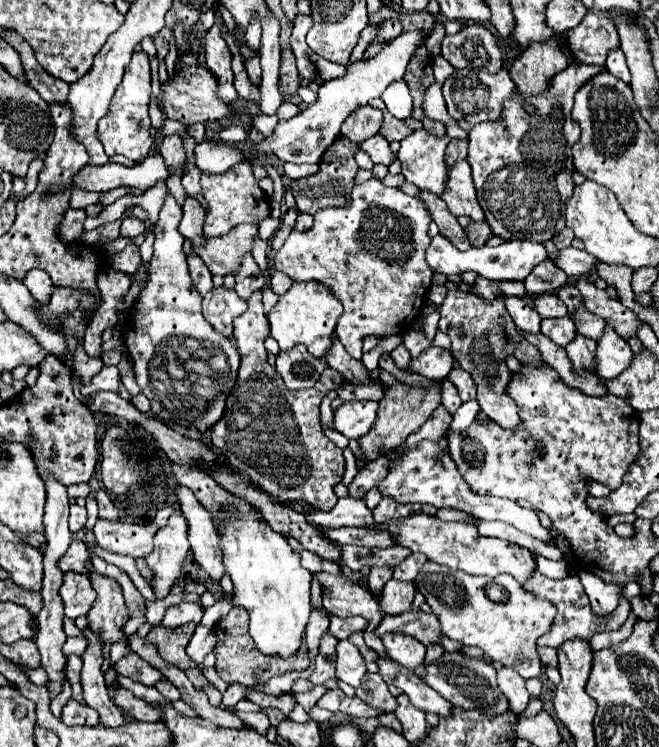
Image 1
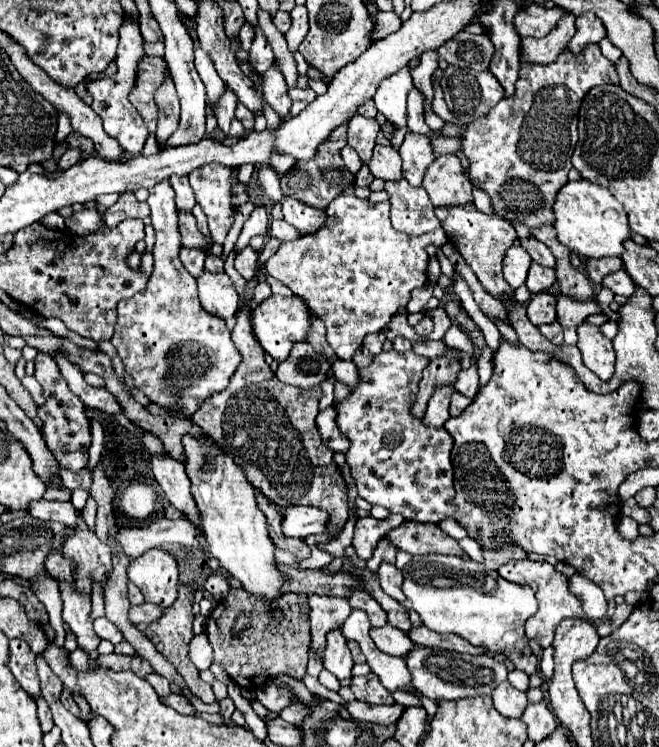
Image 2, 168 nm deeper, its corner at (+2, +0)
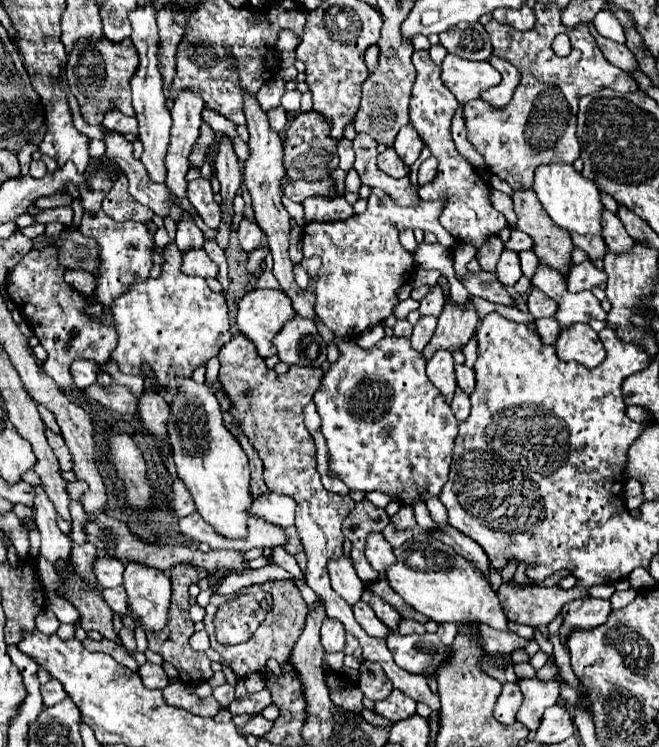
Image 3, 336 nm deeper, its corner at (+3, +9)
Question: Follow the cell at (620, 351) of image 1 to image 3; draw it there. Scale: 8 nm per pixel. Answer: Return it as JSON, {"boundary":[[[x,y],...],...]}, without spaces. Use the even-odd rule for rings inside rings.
{"boundary":[[[585,323],[563,329],[555,343],[555,349],[563,361],[577,361],[587,369],[599,367],[607,357],[601,339]]]}

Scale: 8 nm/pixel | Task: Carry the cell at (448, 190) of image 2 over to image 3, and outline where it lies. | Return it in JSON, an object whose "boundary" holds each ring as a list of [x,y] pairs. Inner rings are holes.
{"boundary":[[[429,157],[427,161],[423,161],[421,163],[421,167],[419,167],[419,185],[427,185],[427,183],[431,183],[433,179],[437,177],[437,157]]]}

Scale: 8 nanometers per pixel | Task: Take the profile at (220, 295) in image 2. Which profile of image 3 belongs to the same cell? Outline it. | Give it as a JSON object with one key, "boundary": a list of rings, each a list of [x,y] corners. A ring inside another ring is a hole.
{"boundary":[[[195,249],[195,251],[187,251],[183,255],[183,273],[187,275],[197,275],[203,279],[217,279],[219,277],[219,267],[207,257],[207,253],[203,249]]]}

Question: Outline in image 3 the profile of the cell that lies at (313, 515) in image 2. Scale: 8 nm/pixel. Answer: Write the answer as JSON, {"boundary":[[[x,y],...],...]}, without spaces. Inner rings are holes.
{"boundary":[[[269,493],[255,499],[249,513],[269,523],[275,523],[279,527],[291,527],[295,523],[295,509],[297,509],[297,503],[293,499]]]}

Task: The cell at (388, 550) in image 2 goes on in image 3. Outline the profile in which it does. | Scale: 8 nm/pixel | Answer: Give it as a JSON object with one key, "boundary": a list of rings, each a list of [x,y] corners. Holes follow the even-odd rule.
{"boundary":[[[401,505],[401,509],[391,517],[391,523],[395,527],[395,531],[405,531],[405,529],[413,529],[417,525],[415,515],[413,515],[413,507],[405,507]]]}

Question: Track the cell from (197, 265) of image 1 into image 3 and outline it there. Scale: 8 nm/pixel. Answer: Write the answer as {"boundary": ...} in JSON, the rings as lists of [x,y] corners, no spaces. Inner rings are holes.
{"boundary":[[[185,213],[185,219],[177,225],[177,237],[175,243],[179,251],[191,251],[203,247],[203,233],[201,229],[191,221],[191,217]]]}

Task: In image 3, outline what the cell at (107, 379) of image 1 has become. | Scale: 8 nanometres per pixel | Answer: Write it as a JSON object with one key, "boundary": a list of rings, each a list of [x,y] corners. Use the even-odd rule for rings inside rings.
{"boundary":[[[77,359],[71,367],[71,375],[75,379],[75,385],[81,389],[85,389],[97,381],[97,377],[99,377],[97,371],[101,371],[101,365],[97,365],[93,361],[83,361],[83,359]]]}

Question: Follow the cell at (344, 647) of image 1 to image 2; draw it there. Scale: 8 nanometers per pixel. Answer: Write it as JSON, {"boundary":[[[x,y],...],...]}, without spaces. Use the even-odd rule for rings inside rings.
{"boundary":[[[330,630],[326,634],[326,648],[324,648],[324,668],[332,672],[338,680],[352,676],[352,656],[346,646],[346,638],[340,630]]]}

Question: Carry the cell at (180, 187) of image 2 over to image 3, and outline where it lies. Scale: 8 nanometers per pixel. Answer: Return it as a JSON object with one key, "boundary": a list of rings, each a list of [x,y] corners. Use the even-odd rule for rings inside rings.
{"boundary":[[[183,89],[171,107],[173,129],[169,143],[169,159],[167,163],[167,181],[165,185],[179,197],[187,197],[187,171],[189,171],[189,155],[199,137],[203,99],[197,91]]]}

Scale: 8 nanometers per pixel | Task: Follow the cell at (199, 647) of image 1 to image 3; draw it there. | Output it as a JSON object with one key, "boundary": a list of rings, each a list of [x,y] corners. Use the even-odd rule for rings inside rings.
{"boundary":[[[203,629],[203,631],[193,633],[191,639],[189,639],[189,643],[191,643],[191,647],[195,651],[207,651],[209,649],[209,635],[207,635],[207,631]]]}

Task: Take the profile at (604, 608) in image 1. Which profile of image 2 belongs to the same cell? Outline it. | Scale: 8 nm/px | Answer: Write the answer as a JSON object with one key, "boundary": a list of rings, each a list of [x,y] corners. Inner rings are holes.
{"boundary":[[[574,574],[570,578],[570,592],[574,592],[582,600],[582,608],[590,620],[600,620],[606,616],[606,608],[608,608],[606,598],[600,586],[594,584],[592,580],[580,574]]]}

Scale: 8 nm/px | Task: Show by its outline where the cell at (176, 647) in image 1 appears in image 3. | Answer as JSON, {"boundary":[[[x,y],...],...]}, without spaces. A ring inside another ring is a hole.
{"boundary":[[[177,565],[171,571],[171,583],[173,583],[173,597],[171,597],[171,607],[169,607],[169,623],[161,629],[161,631],[147,631],[147,643],[149,643],[149,651],[159,653],[167,663],[175,665],[179,671],[179,677],[185,685],[197,685],[207,681],[213,671],[211,671],[211,661],[205,653],[197,653],[189,647],[189,637],[193,635],[193,621],[189,619],[189,585],[193,581],[201,581],[203,577],[207,577],[209,573],[205,569],[199,567],[191,567],[191,565]]]}

